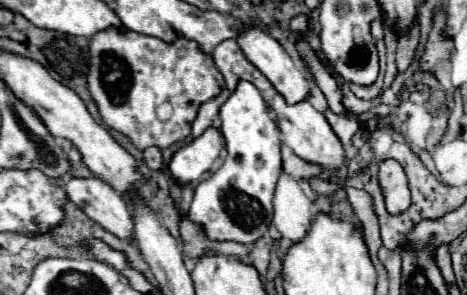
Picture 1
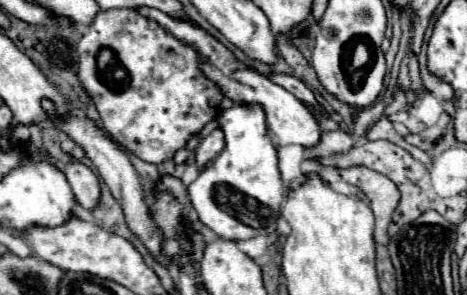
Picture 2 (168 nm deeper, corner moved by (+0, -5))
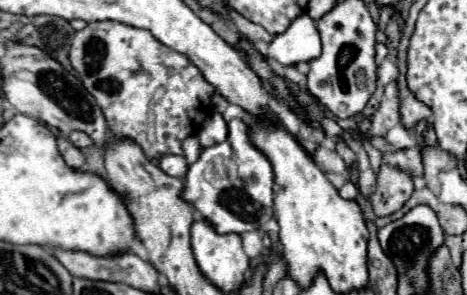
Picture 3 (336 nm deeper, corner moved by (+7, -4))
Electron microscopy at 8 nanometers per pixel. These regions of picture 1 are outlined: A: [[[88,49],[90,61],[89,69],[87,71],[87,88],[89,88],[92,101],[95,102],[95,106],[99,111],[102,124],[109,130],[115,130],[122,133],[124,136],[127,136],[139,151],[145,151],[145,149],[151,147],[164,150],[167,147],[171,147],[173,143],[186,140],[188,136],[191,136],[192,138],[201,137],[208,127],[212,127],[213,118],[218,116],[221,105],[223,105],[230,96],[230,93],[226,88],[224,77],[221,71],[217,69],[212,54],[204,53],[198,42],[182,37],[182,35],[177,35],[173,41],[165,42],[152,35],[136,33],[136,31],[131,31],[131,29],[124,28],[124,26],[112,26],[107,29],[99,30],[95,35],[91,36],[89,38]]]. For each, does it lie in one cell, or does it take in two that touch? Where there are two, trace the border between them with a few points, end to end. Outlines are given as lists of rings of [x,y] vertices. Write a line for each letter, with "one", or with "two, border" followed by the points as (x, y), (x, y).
A: two, border (225, 88), (216, 96), (207, 100), (198, 109), (196, 116), (192, 120), (190, 135)

